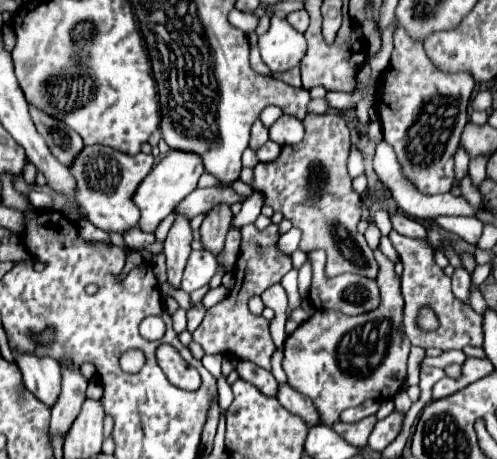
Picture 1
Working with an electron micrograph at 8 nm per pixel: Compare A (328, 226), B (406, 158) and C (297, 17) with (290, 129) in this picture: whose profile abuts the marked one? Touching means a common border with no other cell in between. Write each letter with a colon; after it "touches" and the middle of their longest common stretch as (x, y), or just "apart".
A: touches (298, 141)
B: apart
C: apart

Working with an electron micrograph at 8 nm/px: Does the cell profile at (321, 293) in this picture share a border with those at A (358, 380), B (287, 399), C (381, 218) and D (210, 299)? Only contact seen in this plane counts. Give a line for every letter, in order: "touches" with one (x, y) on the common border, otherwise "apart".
A: touches (360, 313)
B: apart
C: apart
D: apart

